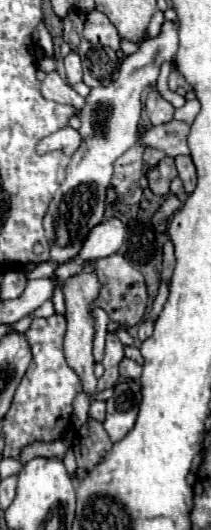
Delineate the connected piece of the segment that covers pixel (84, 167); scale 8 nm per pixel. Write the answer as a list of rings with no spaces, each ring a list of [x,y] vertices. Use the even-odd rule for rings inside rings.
[[[165,20],[161,32],[155,38],[145,38],[139,50],[123,60],[119,78],[101,88],[91,88],[85,108],[79,110],[81,120],[81,144],[71,156],[67,166],[67,178],[55,192],[47,216],[45,216],[45,234],[51,244],[51,260],[67,262],[77,256],[87,232],[103,220],[107,190],[111,186],[111,174],[115,160],[125,154],[137,142],[137,128],[141,116],[141,92],[147,84],[155,82],[163,62],[171,62],[179,46],[179,26],[177,22]]]

